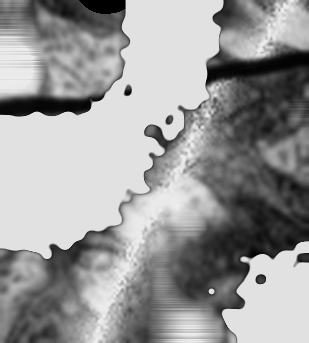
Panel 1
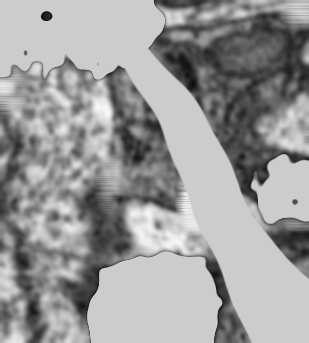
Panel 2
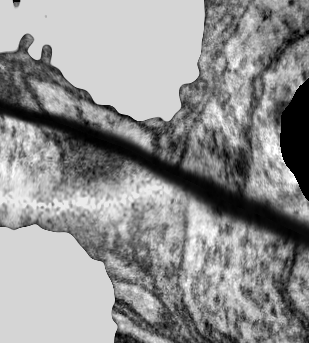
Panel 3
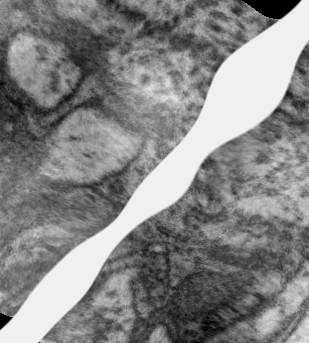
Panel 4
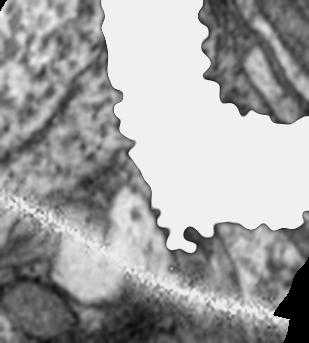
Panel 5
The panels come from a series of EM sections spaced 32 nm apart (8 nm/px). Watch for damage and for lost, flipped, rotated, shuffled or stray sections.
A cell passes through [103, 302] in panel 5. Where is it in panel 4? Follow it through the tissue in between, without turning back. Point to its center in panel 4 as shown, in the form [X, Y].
[41, 69]

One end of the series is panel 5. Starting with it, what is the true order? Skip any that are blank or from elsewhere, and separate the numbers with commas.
5, 3, 2, 1, 4

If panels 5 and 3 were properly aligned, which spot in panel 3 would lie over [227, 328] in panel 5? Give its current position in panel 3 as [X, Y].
[0, 89]

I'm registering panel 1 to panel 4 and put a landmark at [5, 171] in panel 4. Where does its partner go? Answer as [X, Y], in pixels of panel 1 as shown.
[225, 248]

